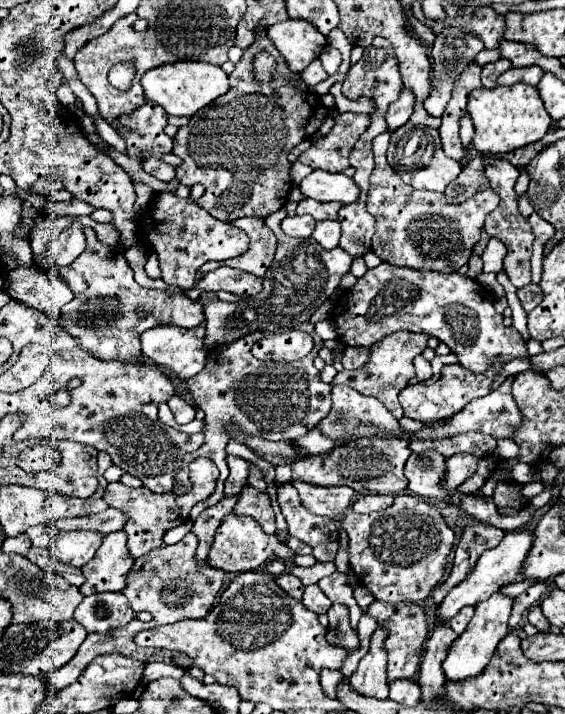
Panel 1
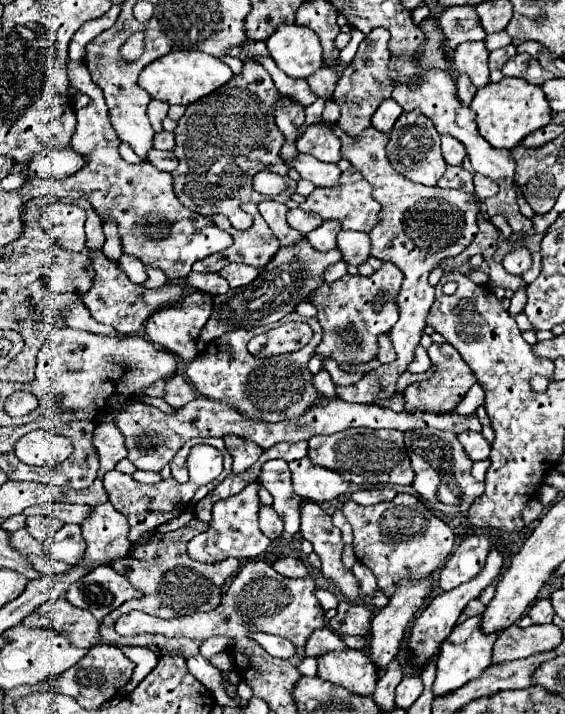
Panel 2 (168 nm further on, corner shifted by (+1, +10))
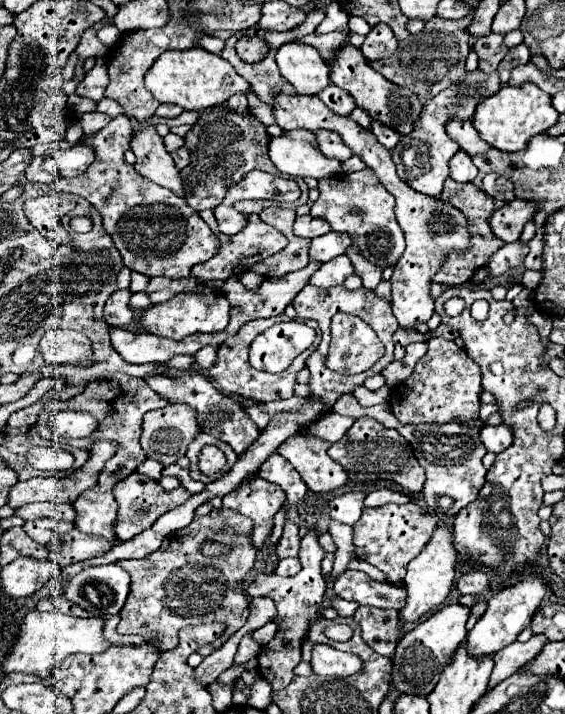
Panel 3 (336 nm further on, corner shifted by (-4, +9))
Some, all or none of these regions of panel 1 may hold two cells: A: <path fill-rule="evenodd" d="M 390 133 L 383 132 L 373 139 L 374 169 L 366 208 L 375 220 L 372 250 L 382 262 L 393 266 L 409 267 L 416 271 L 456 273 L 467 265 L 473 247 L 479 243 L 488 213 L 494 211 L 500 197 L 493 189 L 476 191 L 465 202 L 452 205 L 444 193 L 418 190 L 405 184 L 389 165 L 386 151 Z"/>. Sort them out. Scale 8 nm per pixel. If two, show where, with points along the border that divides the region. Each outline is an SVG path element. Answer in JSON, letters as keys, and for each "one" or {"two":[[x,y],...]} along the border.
{"A":"one"}

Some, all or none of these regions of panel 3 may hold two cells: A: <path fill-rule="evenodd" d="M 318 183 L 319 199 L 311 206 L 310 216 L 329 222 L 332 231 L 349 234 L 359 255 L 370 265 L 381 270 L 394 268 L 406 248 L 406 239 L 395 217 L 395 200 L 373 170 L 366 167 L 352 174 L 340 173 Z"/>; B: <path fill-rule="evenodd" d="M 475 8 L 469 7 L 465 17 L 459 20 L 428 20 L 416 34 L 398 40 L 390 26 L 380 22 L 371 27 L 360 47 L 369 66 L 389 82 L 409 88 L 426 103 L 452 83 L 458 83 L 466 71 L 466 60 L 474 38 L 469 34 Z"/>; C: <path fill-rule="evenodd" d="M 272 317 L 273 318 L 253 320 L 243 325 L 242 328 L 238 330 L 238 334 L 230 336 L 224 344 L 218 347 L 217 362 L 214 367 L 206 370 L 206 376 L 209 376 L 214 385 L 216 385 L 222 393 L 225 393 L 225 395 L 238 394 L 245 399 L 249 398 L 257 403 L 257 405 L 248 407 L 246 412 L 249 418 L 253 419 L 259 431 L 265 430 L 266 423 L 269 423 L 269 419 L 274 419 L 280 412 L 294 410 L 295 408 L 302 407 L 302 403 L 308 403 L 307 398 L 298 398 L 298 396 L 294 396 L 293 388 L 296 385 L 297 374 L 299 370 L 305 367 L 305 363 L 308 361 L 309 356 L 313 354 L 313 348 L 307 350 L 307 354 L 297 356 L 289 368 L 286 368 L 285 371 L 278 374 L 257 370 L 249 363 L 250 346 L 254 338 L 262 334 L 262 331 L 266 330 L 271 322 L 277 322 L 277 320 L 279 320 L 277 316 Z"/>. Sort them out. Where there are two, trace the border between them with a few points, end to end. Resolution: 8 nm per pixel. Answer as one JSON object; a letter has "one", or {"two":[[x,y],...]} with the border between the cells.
{"A":"one","B":{"two":[[398,40],[397,47],[387,57],[368,61]]},"C":{"two":[[293,396],[275,400],[257,403]]}}

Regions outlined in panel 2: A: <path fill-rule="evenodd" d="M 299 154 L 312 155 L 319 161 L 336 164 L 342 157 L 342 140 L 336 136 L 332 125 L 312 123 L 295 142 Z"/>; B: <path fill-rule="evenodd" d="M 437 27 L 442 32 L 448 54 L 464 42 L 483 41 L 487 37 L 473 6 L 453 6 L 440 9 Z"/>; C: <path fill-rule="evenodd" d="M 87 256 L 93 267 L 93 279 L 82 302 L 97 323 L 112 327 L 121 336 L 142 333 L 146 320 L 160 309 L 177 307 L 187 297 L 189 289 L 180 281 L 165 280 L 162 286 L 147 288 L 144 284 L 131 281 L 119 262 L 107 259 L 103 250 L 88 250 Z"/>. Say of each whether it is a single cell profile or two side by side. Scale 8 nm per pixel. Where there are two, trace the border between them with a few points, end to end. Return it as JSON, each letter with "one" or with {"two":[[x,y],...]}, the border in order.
{"A":"one","B":"one","C":"one"}

